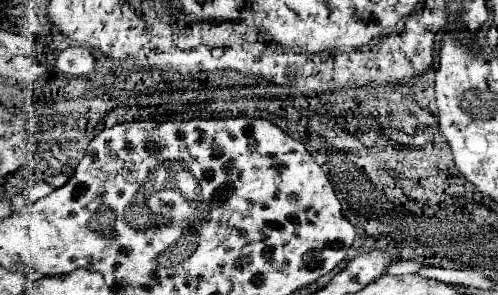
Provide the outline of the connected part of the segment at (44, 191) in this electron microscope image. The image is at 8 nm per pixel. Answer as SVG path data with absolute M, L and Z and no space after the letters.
M39 181L39 183L33 183L31 187L27 187L27 189L23 191L23 195L25 195L25 199L27 199L29 203L35 203L35 201L39 201L41 197L49 195L51 191L53 191L51 185L47 185L45 181Z

